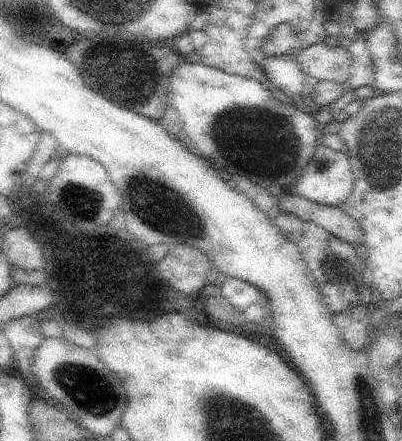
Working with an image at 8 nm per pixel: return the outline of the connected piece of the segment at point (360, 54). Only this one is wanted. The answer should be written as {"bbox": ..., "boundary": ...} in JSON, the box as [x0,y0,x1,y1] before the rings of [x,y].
{"bbox":[346,32,374,93],"boundary":[[[359,32],[348,47],[352,55],[352,76],[349,78],[346,87],[354,93],[364,85],[372,86],[374,69],[366,36],[367,33]]]}

